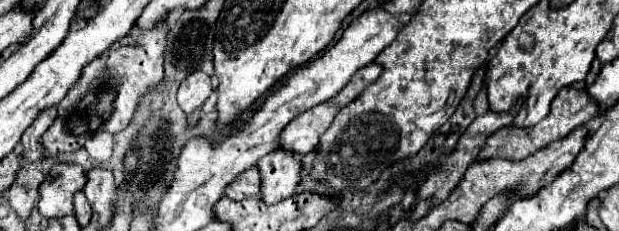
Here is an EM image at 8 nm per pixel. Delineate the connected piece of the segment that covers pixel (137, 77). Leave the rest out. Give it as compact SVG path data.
M159 22L157 28L145 32L133 26L123 40L115 42L111 48L107 48L105 54L101 54L83 68L79 82L67 92L63 102L57 106L55 122L43 134L43 158L55 158L63 152L77 152L83 148L85 140L93 138L95 134L117 134L129 126L133 114L139 108L141 98L155 90L163 80L165 34L165 22Z

